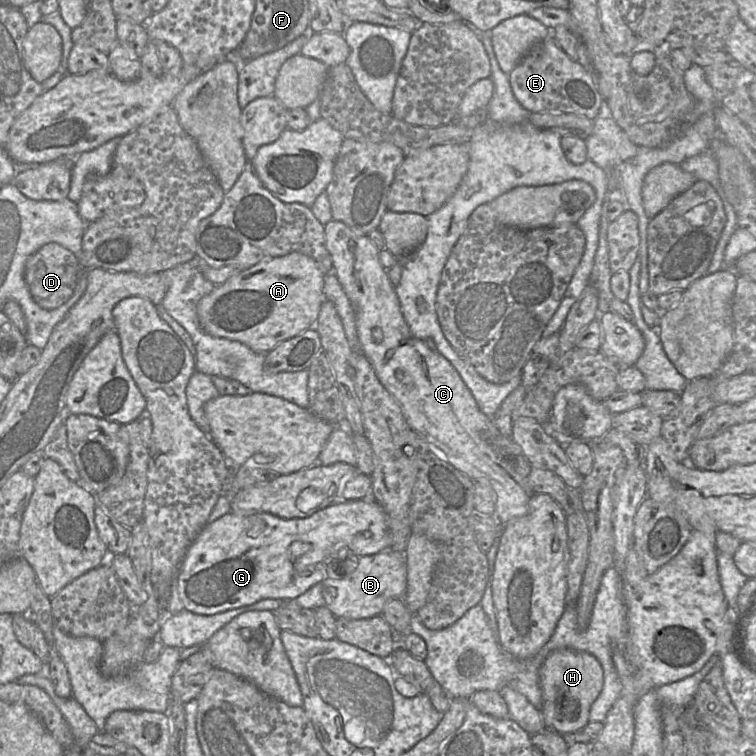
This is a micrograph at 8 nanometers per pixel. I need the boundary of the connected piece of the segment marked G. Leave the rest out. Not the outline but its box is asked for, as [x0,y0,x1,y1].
[176,499,393,615]

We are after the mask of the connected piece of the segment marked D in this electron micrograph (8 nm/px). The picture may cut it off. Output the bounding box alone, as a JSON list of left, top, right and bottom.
[24,243,81,310]

